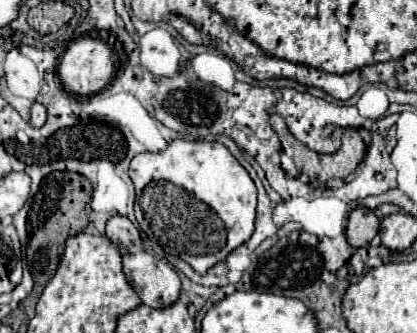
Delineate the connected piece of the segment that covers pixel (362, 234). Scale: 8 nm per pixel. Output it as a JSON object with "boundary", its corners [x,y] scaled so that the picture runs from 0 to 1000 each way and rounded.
{"boundary":[[[854,625],[835,649],[830,715],[844,745],[868,745],[892,727],[911,691],[911,655],[882,625]]]}

